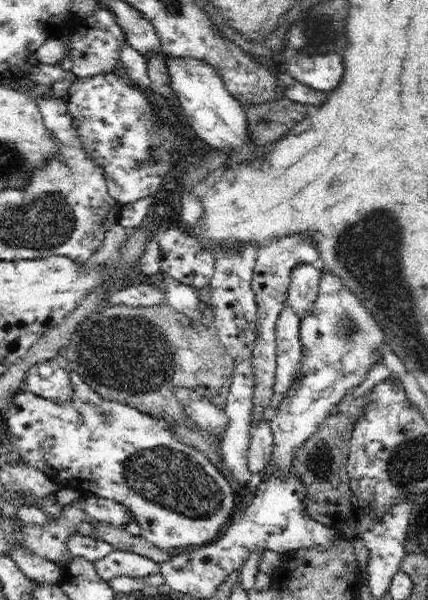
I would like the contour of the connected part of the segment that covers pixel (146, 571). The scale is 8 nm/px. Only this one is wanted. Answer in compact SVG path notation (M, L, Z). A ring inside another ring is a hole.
M114 550L95 563L98 576L104 581L121 576L149 577L161 574L158 563L128 550Z

